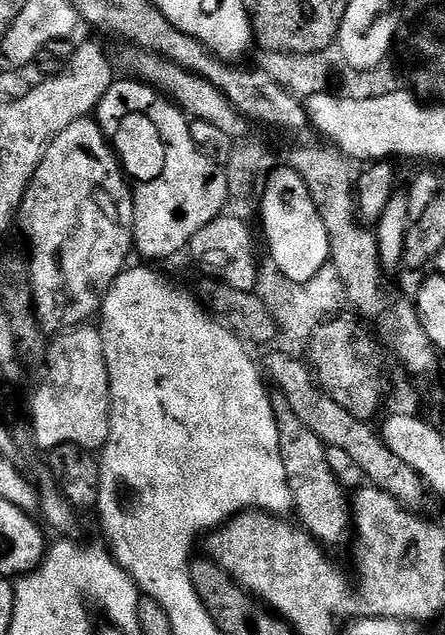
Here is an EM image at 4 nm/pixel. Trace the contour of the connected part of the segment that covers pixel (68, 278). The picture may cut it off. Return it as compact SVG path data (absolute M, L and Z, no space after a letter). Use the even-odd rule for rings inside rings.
M87 119L72 123L46 148L34 178L22 197L17 224L30 240L28 272L34 289L34 307L39 323L47 334L61 335L85 326L90 316L102 307L103 289L108 287L127 268L126 261L134 249L136 210L131 182L122 178L115 150L108 144L107 134L97 120Z

